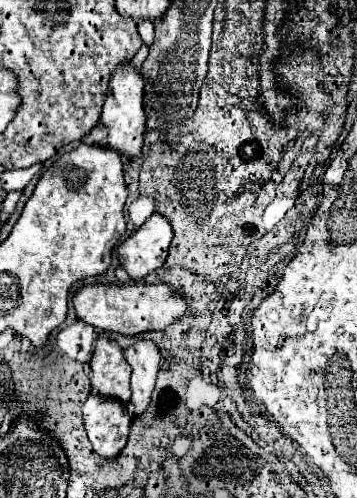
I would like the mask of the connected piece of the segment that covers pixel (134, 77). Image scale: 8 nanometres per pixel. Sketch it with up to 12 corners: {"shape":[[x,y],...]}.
{"shape":[[131,61],[109,77],[101,145],[141,155],[143,79]]}

